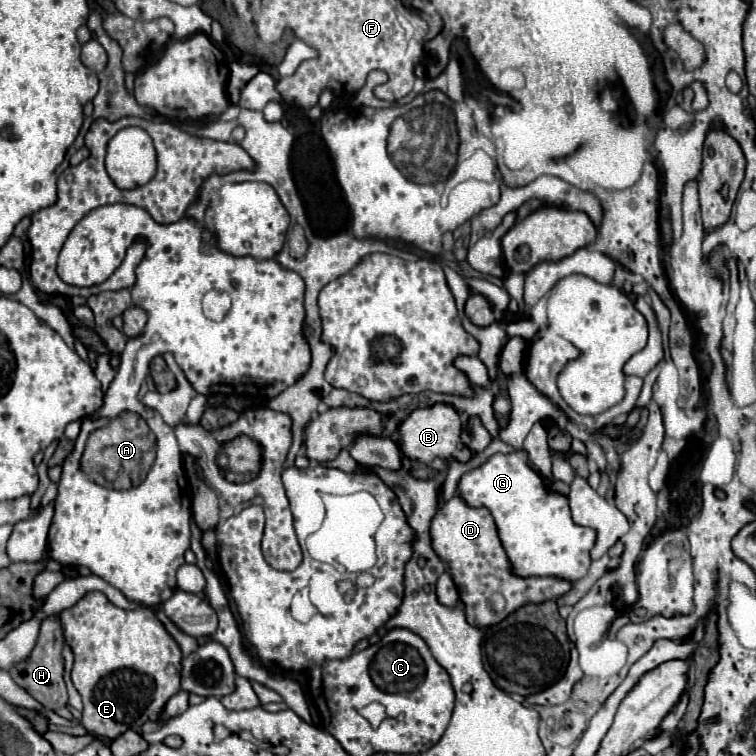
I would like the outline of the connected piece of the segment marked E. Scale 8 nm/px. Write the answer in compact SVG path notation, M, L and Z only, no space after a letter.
M89 592L75 606L57 614L63 624L65 644L73 650L75 662L71 670L71 680L83 700L83 720L85 730L97 738L115 740L125 730L139 730L149 718L159 720L165 702L179 692L181 680L181 650L165 626L157 620L151 608L141 606L137 610L123 610L111 604L105 594Z

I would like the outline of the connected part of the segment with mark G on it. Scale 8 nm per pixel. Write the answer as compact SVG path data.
M523 450L491 456L483 466L461 478L459 494L469 506L491 510L515 574L559 576L567 580L579 580L587 574L595 532L573 524L567 498L547 488L539 472L531 468Z

